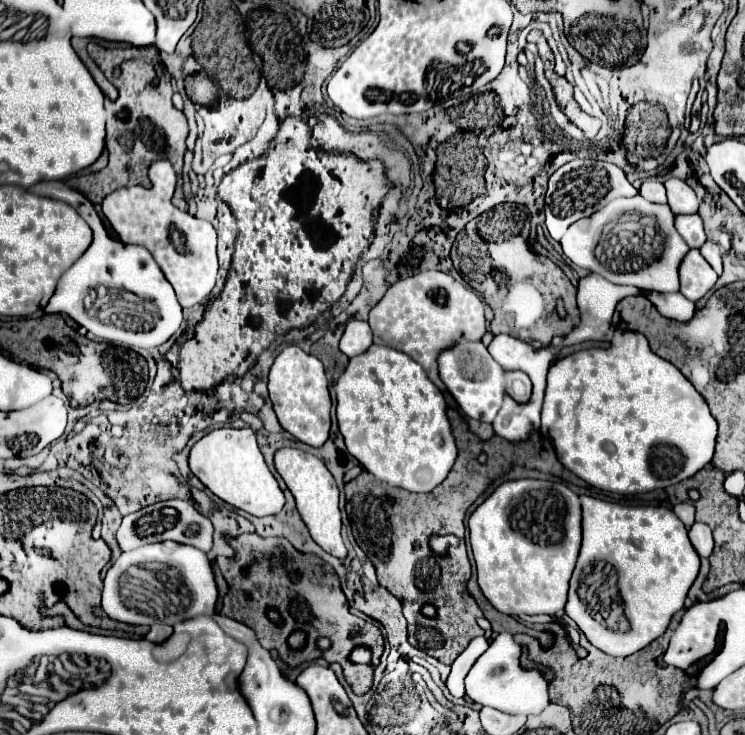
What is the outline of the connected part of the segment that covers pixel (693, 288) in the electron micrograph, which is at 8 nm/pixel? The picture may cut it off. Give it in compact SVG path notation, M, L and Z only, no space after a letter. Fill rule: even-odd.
M691 249L681 267L679 267L679 277L681 277L681 293L689 297L689 301L699 301L719 279L719 275L711 269L711 265L703 259L699 249Z

